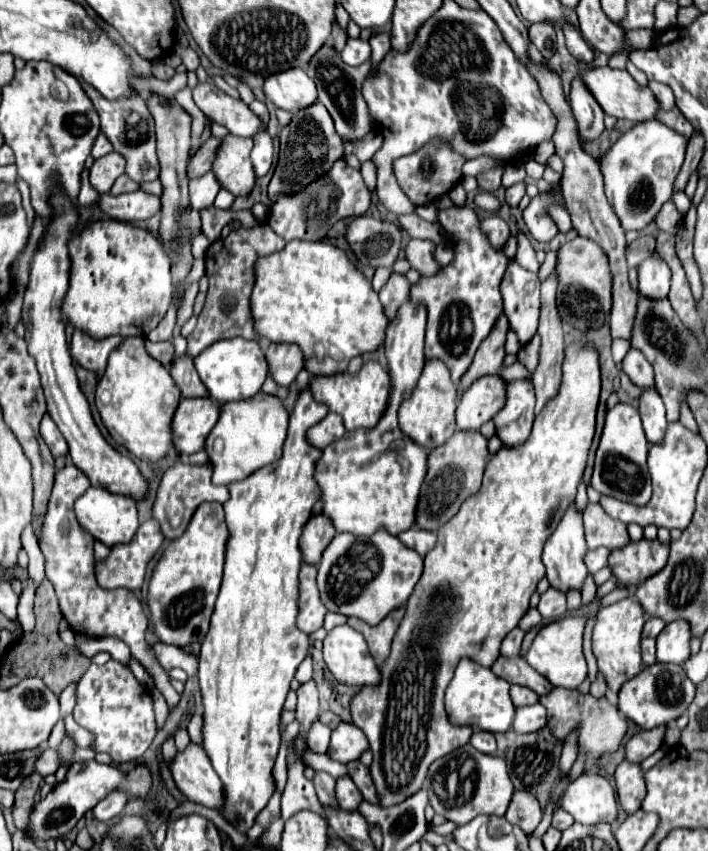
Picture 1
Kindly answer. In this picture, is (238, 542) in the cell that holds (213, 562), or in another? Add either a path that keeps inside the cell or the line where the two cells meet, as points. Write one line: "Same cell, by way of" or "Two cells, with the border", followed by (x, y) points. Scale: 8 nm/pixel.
Two cells, with the border (202, 641), (205, 635), (207, 635), (207, 631), (209, 631), (210, 620), (215, 610), (224, 573), (227, 541), (230, 537), (223, 504)

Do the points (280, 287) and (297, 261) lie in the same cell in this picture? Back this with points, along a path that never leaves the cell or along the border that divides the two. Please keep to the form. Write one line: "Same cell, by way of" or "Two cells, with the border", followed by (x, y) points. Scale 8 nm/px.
Same cell, by way of (292, 275)

